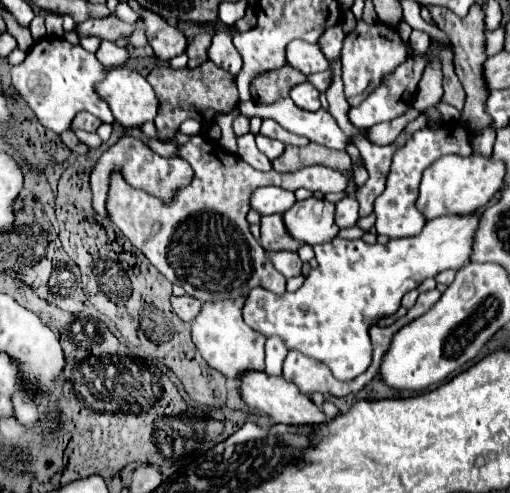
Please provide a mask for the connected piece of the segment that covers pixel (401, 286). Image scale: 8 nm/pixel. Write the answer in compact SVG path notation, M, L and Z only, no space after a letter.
M473 214L441 216L429 220L425 228L419 232L419 236L389 240L385 246L379 242L367 244L363 240L345 240L341 236L333 238L331 242L317 244L313 250L319 266L309 272L303 286L297 292L285 292L283 296L277 296L265 288L253 288L243 306L243 320L255 332L263 332L265 338L279 336L289 350L297 350L309 358L325 362L335 378L353 380L353 376L365 372L365 368L371 362L371 342L367 334L369 326L377 324L377 320L385 316L395 314L401 306L403 294L417 288L423 280L433 278L447 268L459 270L463 264L467 264L477 224L479 216Z

